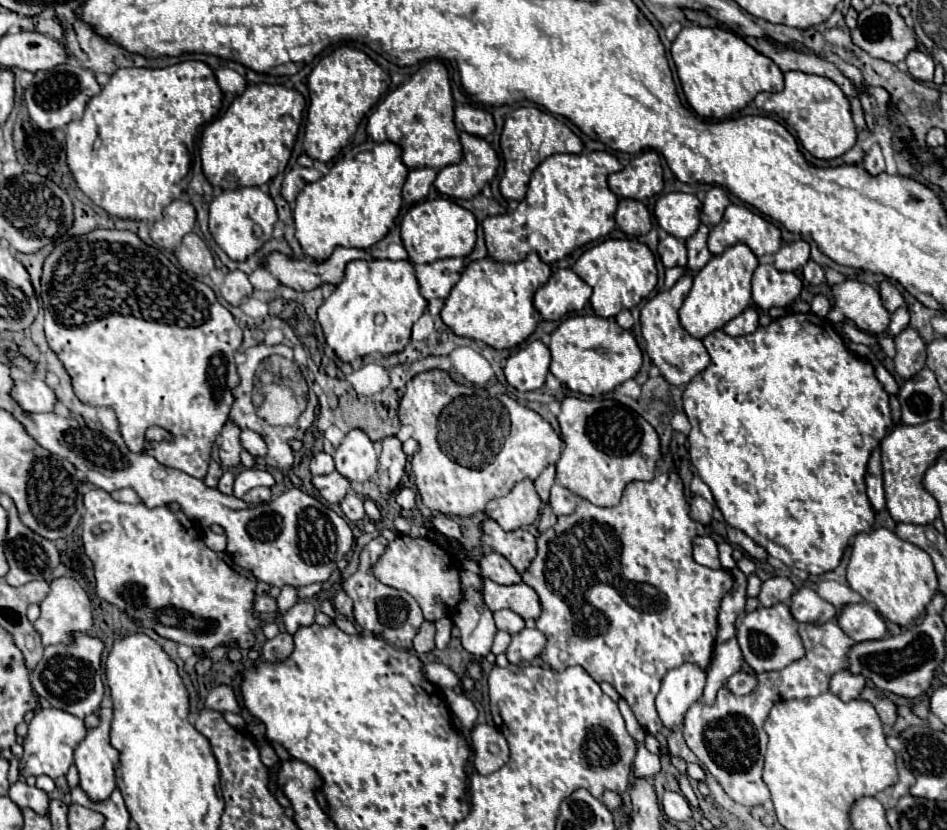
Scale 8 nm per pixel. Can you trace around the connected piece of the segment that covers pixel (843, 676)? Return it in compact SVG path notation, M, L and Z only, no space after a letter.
M846 670L834 674L830 680L830 692L836 694L844 702L858 698L864 686L866 686L866 680L862 676L852 676Z

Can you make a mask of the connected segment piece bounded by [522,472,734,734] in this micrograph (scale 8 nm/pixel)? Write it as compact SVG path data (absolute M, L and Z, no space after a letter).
M668 472L668 474L656 474L654 480L650 482L630 482L630 486L626 486L626 490L622 492L622 498L618 502L618 506L612 508L600 508L594 506L588 500L580 500L574 514L570 516L560 516L556 526L542 532L538 536L538 556L534 558L534 562L530 564L530 568L522 574L522 580L532 586L542 602L542 616L536 620L536 628L548 638L548 644L544 648L542 660L552 668L552 670L566 670L568 666L582 666L596 682L608 682L616 688L616 692L628 702L628 706L632 708L634 716L638 718L640 726L648 732L648 734L658 734L662 730L662 722L658 720L658 712L654 706L654 698L660 690L660 682L666 676L668 670L672 670L674 666L682 666L686 662L696 664L702 670L710 670L712 666L712 654L714 654L714 640L716 640L716 632L718 632L718 610L720 610L720 602L722 598L730 592L734 580L726 570L712 570L706 566L700 566L694 562L692 558L692 541L696 536L705 535L706 527L696 522L690 516L690 506L684 498L684 484L680 480L678 474Z

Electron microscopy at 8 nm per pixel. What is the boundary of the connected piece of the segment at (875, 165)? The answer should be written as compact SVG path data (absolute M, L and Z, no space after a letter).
M874 144L868 152L866 152L866 156L864 156L864 160L862 160L862 166L864 166L864 170L870 174L870 176L878 176L878 174L882 174L884 172L884 156L882 156L882 150L880 150L880 146L878 144Z

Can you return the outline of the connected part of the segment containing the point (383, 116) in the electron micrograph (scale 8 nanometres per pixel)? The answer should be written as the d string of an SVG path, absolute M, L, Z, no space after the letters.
M436 60L422 66L406 84L392 90L376 106L366 130L374 142L390 140L398 144L402 148L402 162L410 170L422 166L442 170L450 164L458 164L462 160L462 146L454 126L454 100L446 68Z

